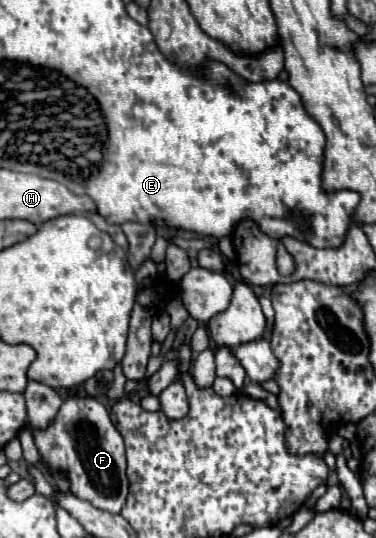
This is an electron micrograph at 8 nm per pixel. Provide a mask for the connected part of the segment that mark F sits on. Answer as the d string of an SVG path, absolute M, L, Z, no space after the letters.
M93 397L67 399L47 431L33 431L41 461L53 469L65 469L71 479L71 493L109 513L121 511L129 493L125 475L123 437L111 423L107 409Z

